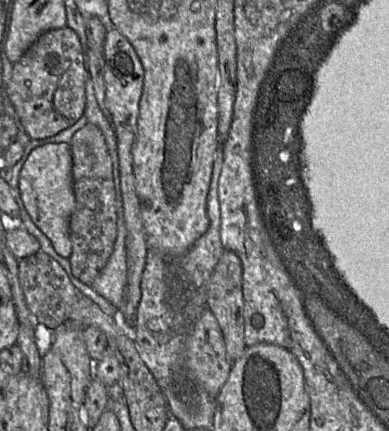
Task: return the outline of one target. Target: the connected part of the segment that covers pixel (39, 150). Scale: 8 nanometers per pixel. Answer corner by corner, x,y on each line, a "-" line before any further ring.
48,143
33,149
19,174
19,192
34,224
48,237
60,256
69,258
72,252
69,220
75,209
70,145

